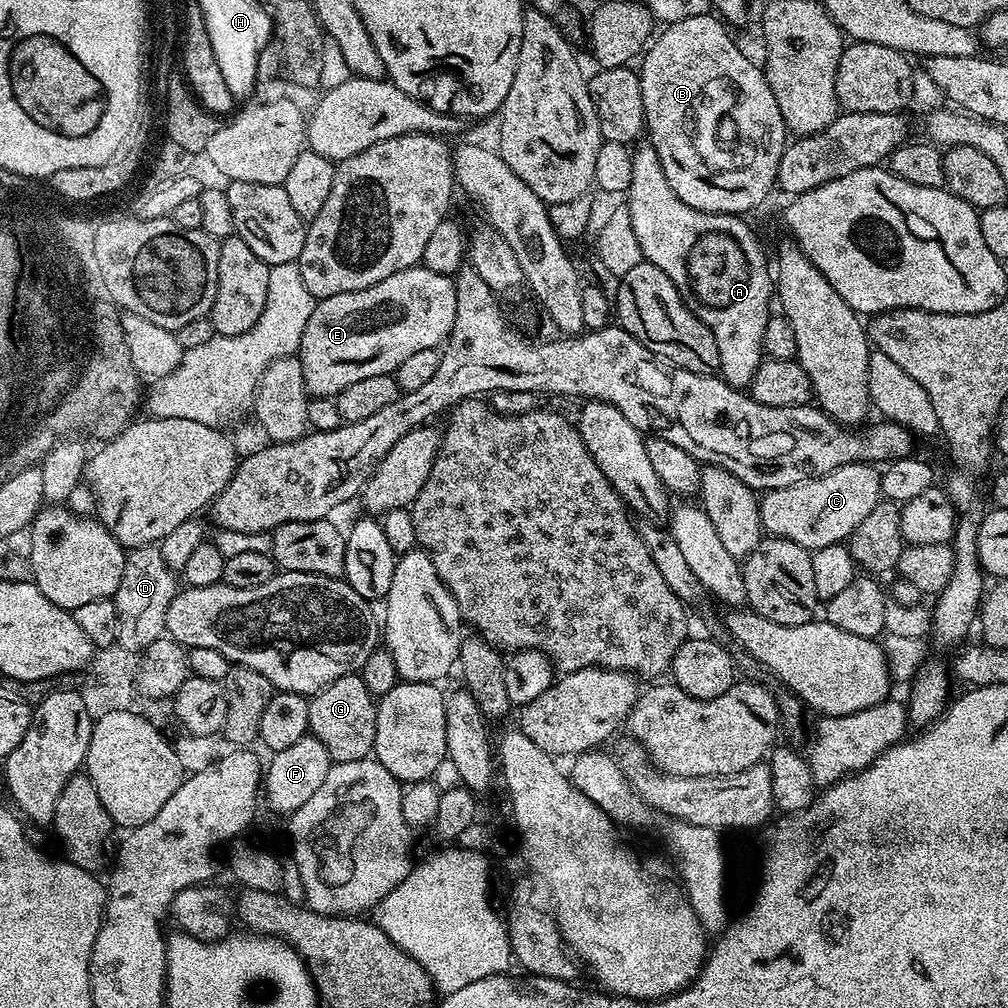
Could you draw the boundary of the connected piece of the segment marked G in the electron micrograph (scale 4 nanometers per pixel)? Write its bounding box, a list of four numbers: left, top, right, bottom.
[309,674,377,764]

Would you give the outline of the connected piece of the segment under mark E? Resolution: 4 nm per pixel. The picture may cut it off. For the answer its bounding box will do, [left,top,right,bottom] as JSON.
[298,266,457,398]

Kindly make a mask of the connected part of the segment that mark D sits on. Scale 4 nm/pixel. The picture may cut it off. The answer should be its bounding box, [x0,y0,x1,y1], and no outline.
[114,544,178,653]

